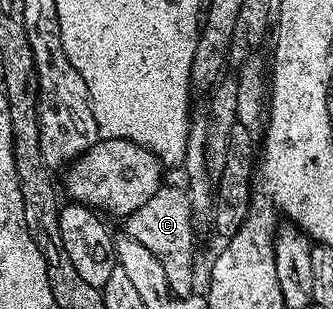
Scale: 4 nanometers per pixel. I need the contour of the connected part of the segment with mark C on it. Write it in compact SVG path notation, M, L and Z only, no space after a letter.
M161 186L155 193L155 197L150 197L144 205L139 205L139 209L135 209L135 213L127 216L124 223L124 230L131 237L135 237L135 241L139 241L139 245L143 245L145 248L151 249L151 253L155 253L155 257L161 262L167 273L170 284L188 284L190 282L191 272L195 266L195 260L193 260L195 224L189 192L184 186Z

